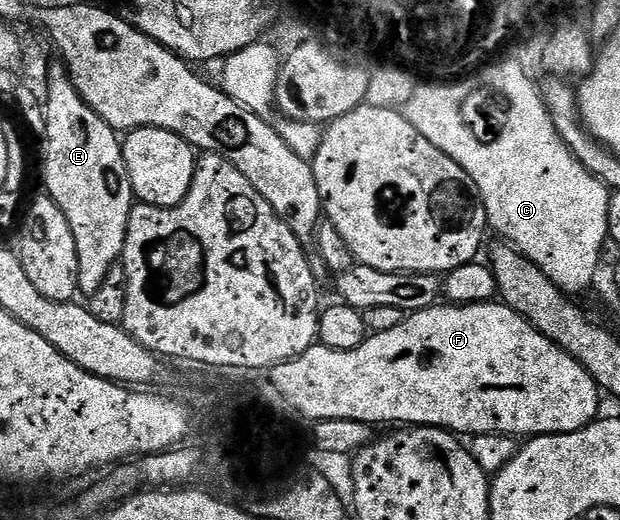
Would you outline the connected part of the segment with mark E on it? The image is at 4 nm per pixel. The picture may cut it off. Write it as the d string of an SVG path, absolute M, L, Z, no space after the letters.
M62 61L51 62L45 70L46 99L44 95L44 110L46 114L46 129L44 139L47 139L46 161L44 163L44 183L47 196L50 196L61 207L66 215L70 229L74 232L74 243L78 252L78 291L86 297L102 285L106 275L123 256L125 233L128 230L129 215L132 213L134 194L126 171L123 144L117 130L105 123L102 118L84 101L73 83L67 64Z

